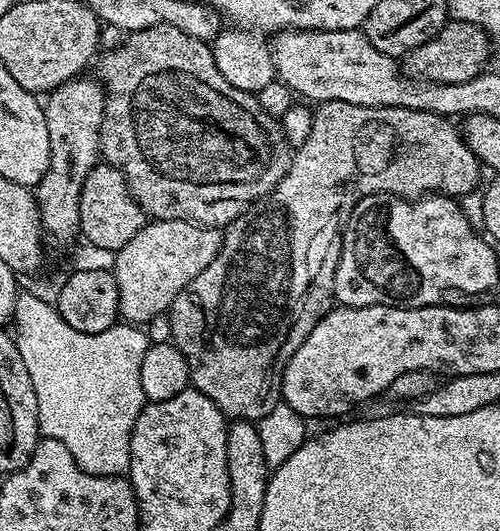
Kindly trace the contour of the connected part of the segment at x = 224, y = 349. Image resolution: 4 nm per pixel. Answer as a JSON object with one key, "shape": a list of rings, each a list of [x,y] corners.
{"shape":[[[344,100],[319,102],[313,107],[313,111],[312,132],[309,134],[308,140],[304,140],[304,144],[293,151],[290,167],[280,180],[280,184],[276,184],[276,188],[271,194],[261,198],[259,202],[253,203],[239,218],[234,219],[229,226],[225,227],[222,247],[216,260],[212,260],[212,264],[208,264],[208,268],[204,268],[204,272],[200,272],[200,276],[196,276],[196,280],[192,280],[192,284],[188,284],[188,288],[184,288],[180,292],[180,296],[176,296],[176,300],[172,300],[168,311],[171,324],[170,337],[173,346],[183,354],[183,358],[187,362],[189,385],[195,390],[204,392],[204,396],[208,396],[208,400],[212,400],[212,404],[216,404],[216,408],[220,408],[230,420],[242,419],[254,424],[258,419],[268,416],[268,412],[272,412],[272,408],[276,408],[280,404],[282,373],[288,360],[294,355],[296,348],[300,348],[300,344],[304,344],[304,340],[312,332],[312,328],[316,328],[318,321],[335,305],[334,281],[338,261],[342,255],[342,231],[359,200],[364,196],[383,192],[411,200],[425,198],[427,194],[445,194],[447,196],[470,194],[478,186],[478,177],[484,174],[482,163],[472,152],[472,148],[468,148],[461,129],[457,125],[453,126],[450,123],[453,121],[449,117],[403,106],[361,106],[360,104],[348,104]]]}

